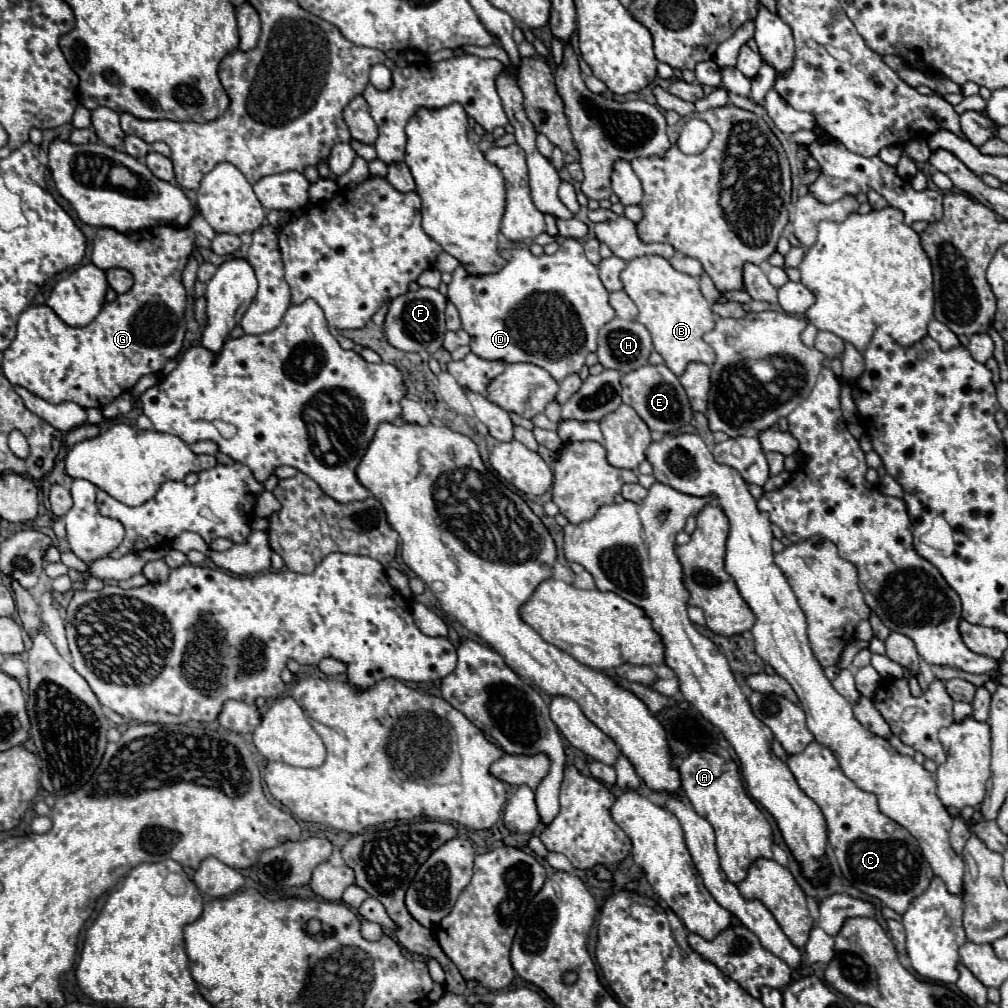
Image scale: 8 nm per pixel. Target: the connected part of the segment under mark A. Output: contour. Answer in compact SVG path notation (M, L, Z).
M692 752L678 766L678 772L682 790L692 808L702 818L706 818L716 832L720 866L730 882L742 882L746 878L744 870L748 870L756 858L772 858L772 828L762 810L748 796L740 778L738 764L734 760L724 760L712 752Z

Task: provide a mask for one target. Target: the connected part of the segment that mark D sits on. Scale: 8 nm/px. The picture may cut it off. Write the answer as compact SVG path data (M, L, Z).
M566 238L560 242L560 248L556 254L548 256L548 254L542 254L542 256L534 256L528 248L510 248L510 250L502 250L502 258L506 260L506 266L502 270L498 270L496 274L470 274L466 270L466 266L458 266L454 272L452 272L452 282L448 284L448 300L458 308L460 312L460 318L462 318L462 328L470 334L470 350L484 358L484 360L496 360L496 362L506 362L506 364L512 364L512 362L530 362L530 364L536 364L544 370L548 370L552 374L552 378L556 382L562 382L566 376L570 374L578 374L580 368L584 366L584 358L590 354L590 352L596 352L596 338L598 338L598 330L610 322L614 318L614 308L608 304L608 290L602 286L600 278L598 278L598 266L594 266L584 250L582 250L582 244L578 240L572 240L572 238Z

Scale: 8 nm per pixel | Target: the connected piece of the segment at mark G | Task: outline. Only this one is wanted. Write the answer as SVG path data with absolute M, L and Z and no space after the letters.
M154 226L154 228L146 228L146 230L138 230L138 232L132 232L132 234L122 234L122 232L116 232L112 228L100 228L96 232L96 238L94 238L94 248L92 248L92 262L98 268L106 271L110 268L124 268L128 270L132 276L134 276L134 286L126 292L126 294L120 294L114 302L106 304L102 308L102 312L88 324L88 326L82 326L82 328L70 328L66 326L48 306L30 306L26 308L20 318L18 318L18 332L16 332L16 338L10 342L10 346L4 350L4 360L2 360L2 372L4 376L10 380L10 384L18 384L18 386L24 386L26 390L30 390L32 394L36 394L38 398L46 398L46 402L76 402L78 406L82 408L104 408L106 404L110 404L114 398L118 398L118 394L124 394L126 390L132 390L134 384L146 376L146 374L158 374L164 364L172 358L178 356L178 352L182 350L182 342L184 342L184 334L186 334L186 326L184 326L184 308L186 308L186 290L180 282L180 274L192 254L192 248L194 248L194 230L192 226Z

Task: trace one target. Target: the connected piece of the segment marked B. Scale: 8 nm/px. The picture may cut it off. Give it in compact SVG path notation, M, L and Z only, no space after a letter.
M642 256L626 264L620 280L624 292L638 306L638 322L652 334L654 350L676 376L680 376L690 362L704 362L710 366L716 360L712 346L702 340L702 336L714 328L714 314L710 302L702 296L696 278L674 270L662 256Z

